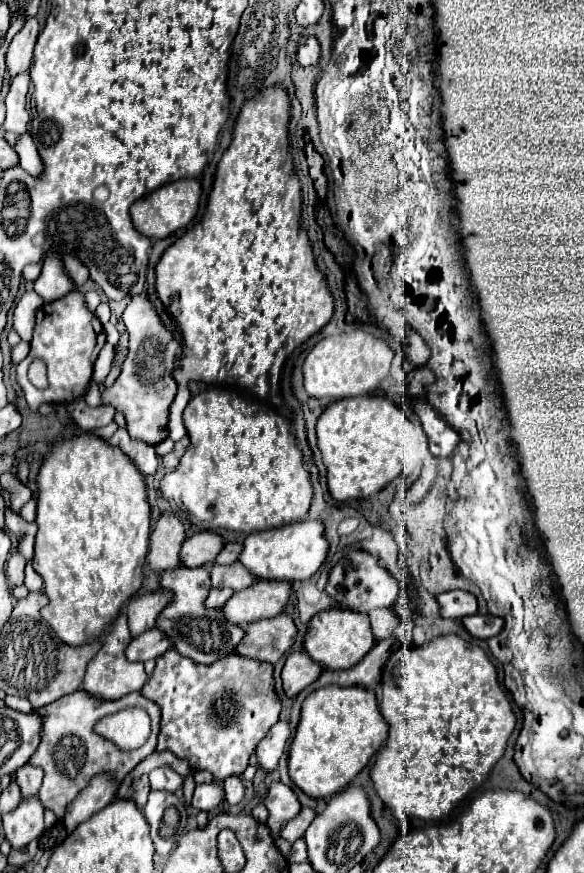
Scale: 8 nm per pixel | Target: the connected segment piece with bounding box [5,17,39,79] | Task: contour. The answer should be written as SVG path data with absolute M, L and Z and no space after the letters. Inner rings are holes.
M35 17L27 19L23 29L13 37L9 49L7 49L7 73L9 77L17 77L19 73L29 71L31 61L33 61L33 47L39 35L39 23Z

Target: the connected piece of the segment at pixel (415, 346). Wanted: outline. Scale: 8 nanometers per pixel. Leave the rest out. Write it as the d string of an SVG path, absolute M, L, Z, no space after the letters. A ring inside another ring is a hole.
M407 327L407 345L405 345L405 351L407 351L407 357L409 361L415 365L415 367L425 367L429 357L431 357L431 351L429 347L425 345L425 341L421 339L421 335L417 331L413 331L411 327Z

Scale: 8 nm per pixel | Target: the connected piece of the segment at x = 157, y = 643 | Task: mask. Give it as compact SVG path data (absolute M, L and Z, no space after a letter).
M153 627L143 631L139 637L133 637L129 647L125 649L125 655L131 661L147 661L161 657L167 649L171 649L169 639L163 635L159 627Z

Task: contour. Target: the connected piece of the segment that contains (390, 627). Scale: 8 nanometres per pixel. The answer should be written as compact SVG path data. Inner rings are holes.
M373 609L367 615L371 619L371 629L373 629L373 635L377 641L389 637L399 625L399 619L393 609Z

